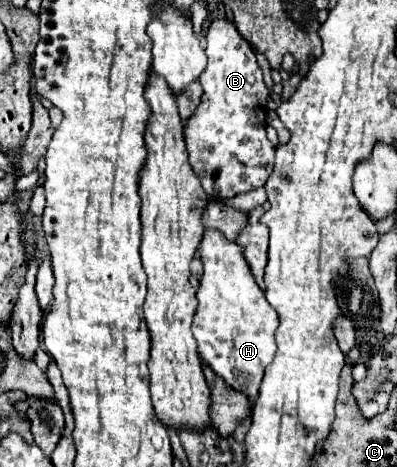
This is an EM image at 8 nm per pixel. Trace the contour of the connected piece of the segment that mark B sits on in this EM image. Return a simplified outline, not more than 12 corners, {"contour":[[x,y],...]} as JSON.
{"contour":[[213,20],[191,166],[215,198],[265,186],[275,146],[251,44]]}

